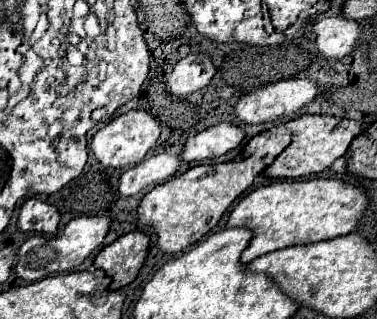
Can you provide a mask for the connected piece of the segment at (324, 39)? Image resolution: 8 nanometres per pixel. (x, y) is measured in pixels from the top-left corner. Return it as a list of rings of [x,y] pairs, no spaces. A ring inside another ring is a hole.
[[[344,16],[324,18],[314,24],[316,30],[316,46],[326,58],[344,58],[354,52],[360,40],[360,24],[348,20]]]

